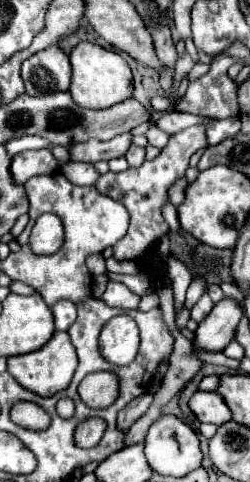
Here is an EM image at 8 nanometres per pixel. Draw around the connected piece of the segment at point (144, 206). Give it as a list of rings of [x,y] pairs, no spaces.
[[[203,123],[175,133],[169,139],[169,145],[153,161],[145,161],[139,169],[127,169],[121,173],[109,171],[97,179],[95,187],[103,187],[101,189],[103,195],[121,201],[131,215],[131,223],[125,237],[117,241],[117,245],[113,245],[115,259],[141,259],[151,249],[151,245],[155,245],[157,239],[169,231],[161,215],[161,205],[167,201],[167,189],[175,179],[185,175],[185,169],[189,167],[189,157],[201,147],[207,147],[207,135]]]

